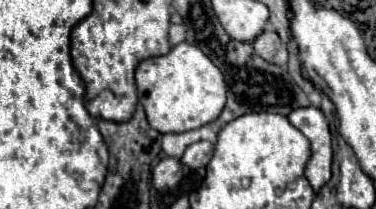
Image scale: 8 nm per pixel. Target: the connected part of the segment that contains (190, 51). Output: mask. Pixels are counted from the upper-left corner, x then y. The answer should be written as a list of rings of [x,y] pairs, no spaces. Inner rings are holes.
[[[188,42],[176,44],[164,56],[154,56],[154,58],[142,60],[136,66],[136,86],[138,86],[138,100],[140,100],[142,108],[146,110],[150,126],[154,130],[158,130],[160,134],[188,132],[188,130],[200,128],[208,122],[214,122],[220,116],[220,112],[226,104],[226,82],[224,82],[224,76],[222,76],[220,68],[214,66],[212,60],[198,46],[188,44]]]

